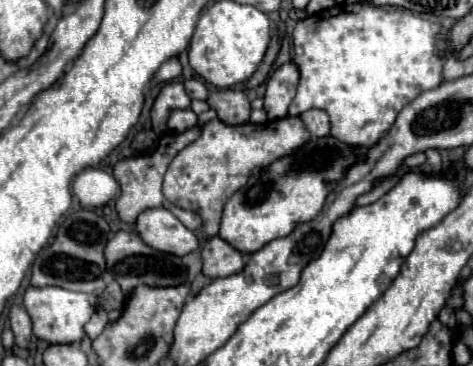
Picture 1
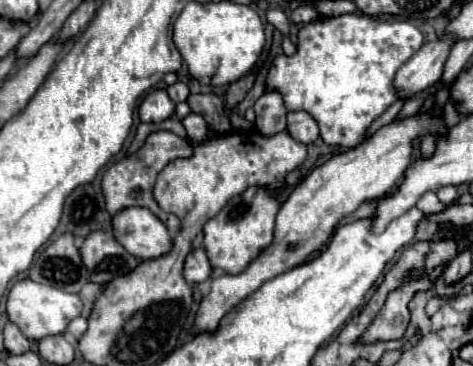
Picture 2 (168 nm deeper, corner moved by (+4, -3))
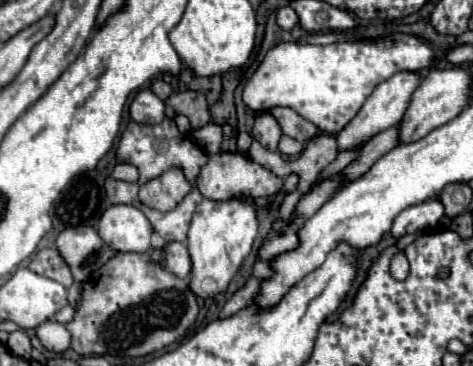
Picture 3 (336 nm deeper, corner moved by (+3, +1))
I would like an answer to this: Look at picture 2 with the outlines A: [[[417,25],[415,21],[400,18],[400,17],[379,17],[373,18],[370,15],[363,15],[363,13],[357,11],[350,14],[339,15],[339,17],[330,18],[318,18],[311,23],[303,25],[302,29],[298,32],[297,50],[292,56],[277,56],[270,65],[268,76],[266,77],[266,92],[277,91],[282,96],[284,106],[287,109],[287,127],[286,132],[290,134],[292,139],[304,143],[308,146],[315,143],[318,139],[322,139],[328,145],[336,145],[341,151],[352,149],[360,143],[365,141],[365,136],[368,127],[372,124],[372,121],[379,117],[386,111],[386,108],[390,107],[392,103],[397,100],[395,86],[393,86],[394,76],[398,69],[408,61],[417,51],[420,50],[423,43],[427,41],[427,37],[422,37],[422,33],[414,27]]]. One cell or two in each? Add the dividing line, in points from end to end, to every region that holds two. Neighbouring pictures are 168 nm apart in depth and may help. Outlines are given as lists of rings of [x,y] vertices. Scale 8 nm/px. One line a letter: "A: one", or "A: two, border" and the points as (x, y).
A: two, border (287, 112), (291, 110), (304, 110), (316, 123), (320, 138)

